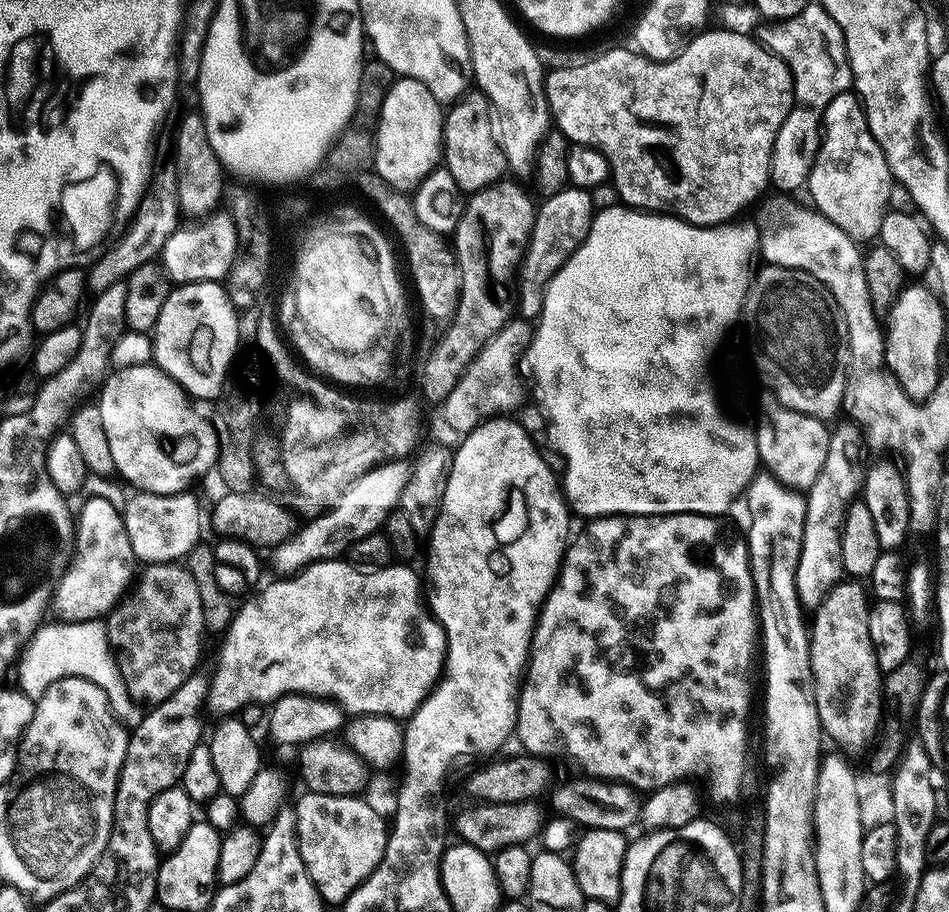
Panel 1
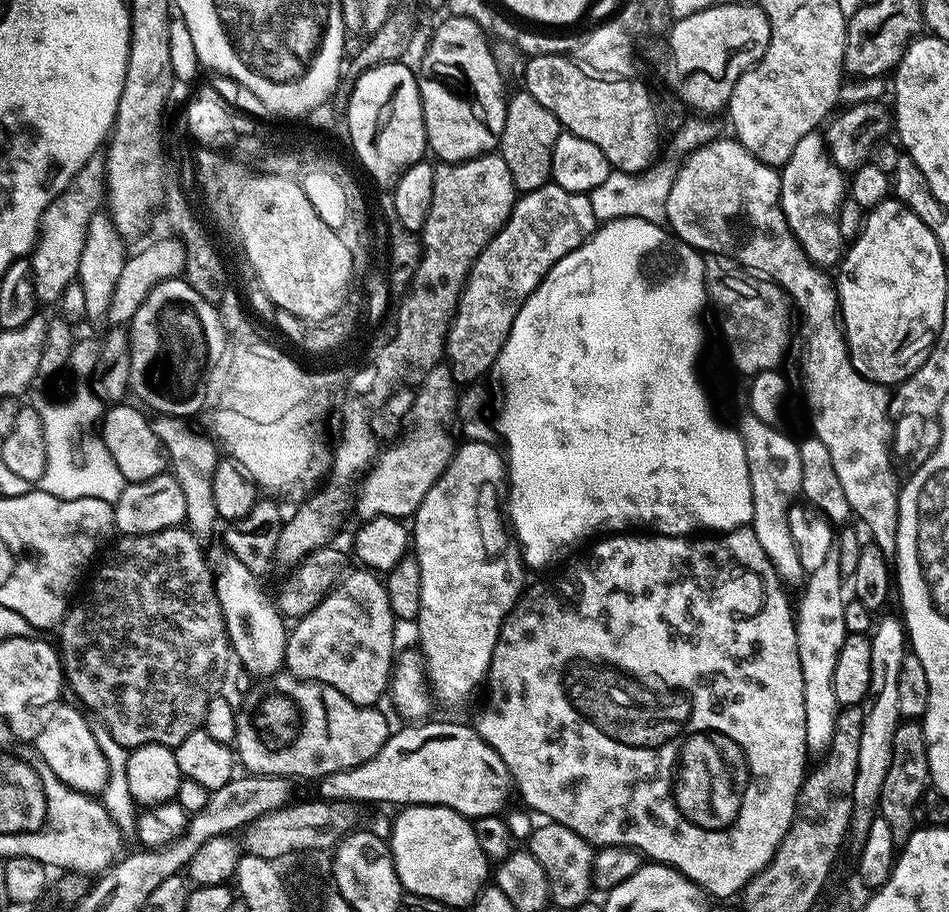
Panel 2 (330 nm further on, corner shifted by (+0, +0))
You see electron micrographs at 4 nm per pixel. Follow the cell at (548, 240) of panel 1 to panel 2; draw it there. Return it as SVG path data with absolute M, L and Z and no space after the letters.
M550 182L538 190L523 193L517 199L510 218L502 226L500 233L485 246L482 254L478 254L468 281L464 283L452 323L448 325L443 351L457 385L467 386L483 381L483 376L495 369L498 354L505 348L504 343L514 326L514 318L518 318L518 310L522 310L524 300L546 278L549 270L562 258L566 258L566 254L585 244L597 227L598 221L591 206L591 198L583 192L562 190L562 186Z

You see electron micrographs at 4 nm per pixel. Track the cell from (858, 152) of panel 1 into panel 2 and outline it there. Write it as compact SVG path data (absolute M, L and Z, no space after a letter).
M819 131L806 134L794 154L779 169L780 205L797 243L813 264L821 270L839 265L842 259L842 237L838 230L840 204L846 199L846 176L828 156L828 147Z

